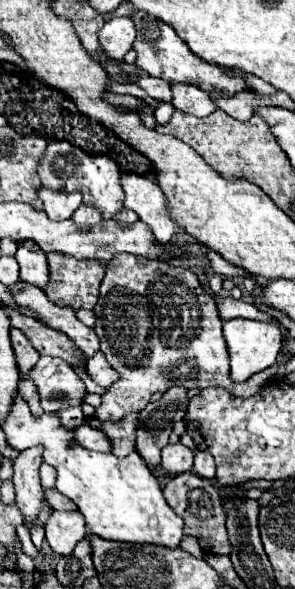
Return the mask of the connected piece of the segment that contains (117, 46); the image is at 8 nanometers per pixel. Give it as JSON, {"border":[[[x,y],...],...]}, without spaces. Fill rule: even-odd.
{"border":[[[112,18],[100,30],[100,46],[112,60],[122,60],[136,38],[132,18]]]}

